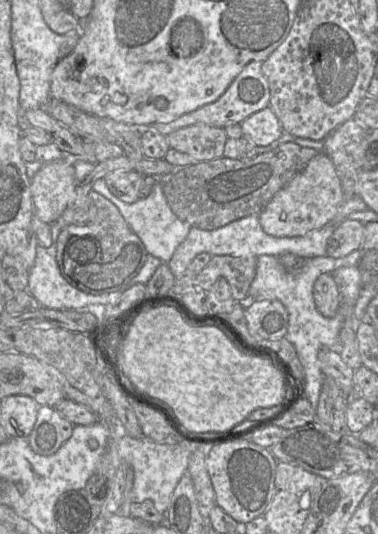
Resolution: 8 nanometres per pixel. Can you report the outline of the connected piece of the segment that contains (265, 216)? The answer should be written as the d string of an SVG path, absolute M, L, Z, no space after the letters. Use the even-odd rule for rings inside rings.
M319 152L269 201L259 214L259 222L263 231L273 237L303 236L332 221L345 200L332 160Z

